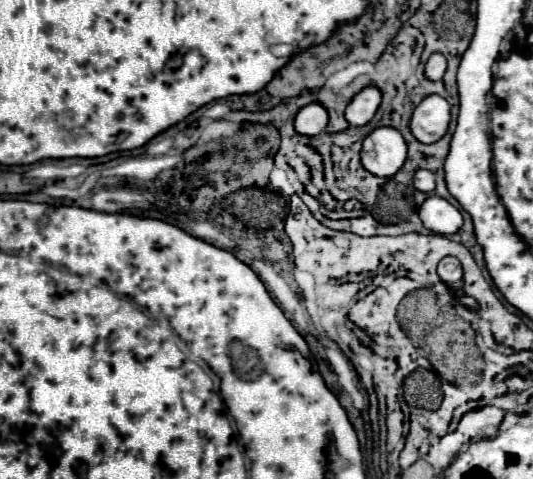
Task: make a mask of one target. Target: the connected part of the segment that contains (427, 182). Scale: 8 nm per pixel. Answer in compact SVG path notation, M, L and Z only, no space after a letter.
M419 169L415 173L413 185L415 185L415 189L419 189L423 193L431 193L435 189L435 175L431 171L427 171L427 169Z

